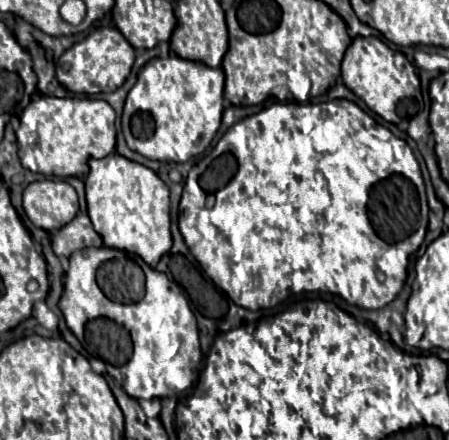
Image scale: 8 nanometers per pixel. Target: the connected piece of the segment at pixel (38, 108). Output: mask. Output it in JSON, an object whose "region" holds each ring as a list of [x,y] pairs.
{"region":[[[48,97],[34,99],[20,117],[16,131],[20,147],[20,163],[32,173],[46,177],[78,177],[88,175],[88,159],[102,159],[114,151],[116,145],[116,113],[102,99],[78,99],[78,97]]]}

